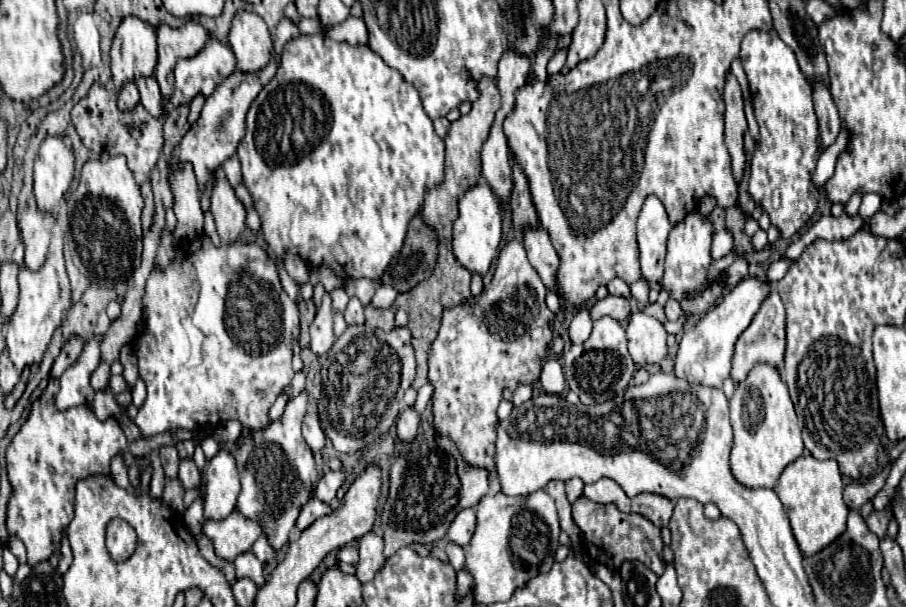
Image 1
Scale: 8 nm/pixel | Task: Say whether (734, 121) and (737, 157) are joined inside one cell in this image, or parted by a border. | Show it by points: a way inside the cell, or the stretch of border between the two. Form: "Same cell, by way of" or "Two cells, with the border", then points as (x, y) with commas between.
Same cell, by way of (735, 139)

